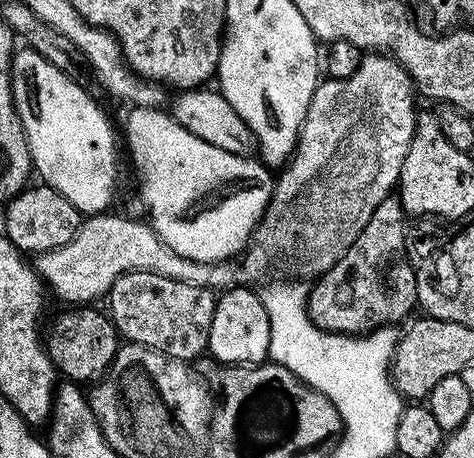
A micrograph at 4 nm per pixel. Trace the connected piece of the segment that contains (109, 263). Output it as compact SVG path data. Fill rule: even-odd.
M388 54L362 55L359 70L355 70L355 74L346 80L322 79L307 106L305 121L297 136L297 146L280 169L281 177L276 177L269 205L265 207L261 220L249 237L249 243L243 249L238 268L233 262L200 264L175 254L167 242L158 238L152 223L145 221L144 224L141 220L128 220L125 216L114 214L98 214L82 219L81 229L75 238L71 238L71 242L67 242L67 246L40 253L35 260L37 275L52 295L54 292L59 299L70 300L68 303L73 306L93 302L96 296L104 297L109 287L128 272L163 274L163 278L175 278L175 282L187 282L187 286L210 290L228 290L238 282L261 280L268 274L269 267L289 267L297 278L320 278L324 272L331 270L331 266L335 266L335 262L339 262L339 258L343 258L343 254L347 254L351 242L359 238L359 230L363 230L371 214L375 214L375 206L379 206L379 202L383 202L383 198L390 196L398 187L419 115L419 108L413 105L413 96L413 81Z

